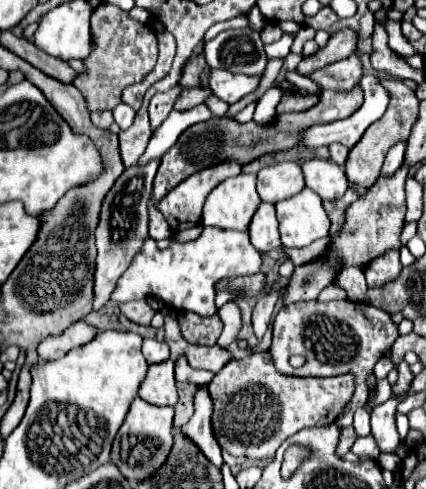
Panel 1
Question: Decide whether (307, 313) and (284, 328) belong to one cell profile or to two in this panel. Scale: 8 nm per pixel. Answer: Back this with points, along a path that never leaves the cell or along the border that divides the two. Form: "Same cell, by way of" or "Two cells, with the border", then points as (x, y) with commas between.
Same cell, by way of (299, 328)

